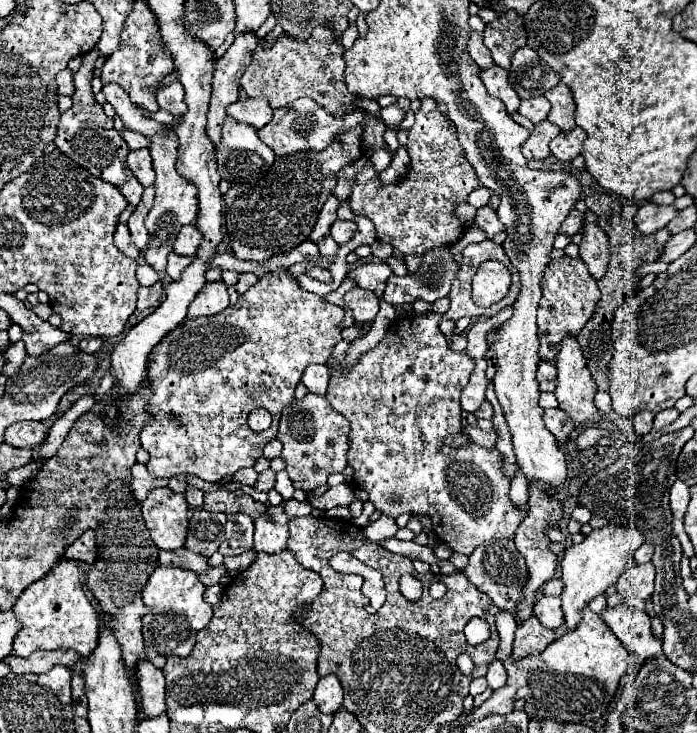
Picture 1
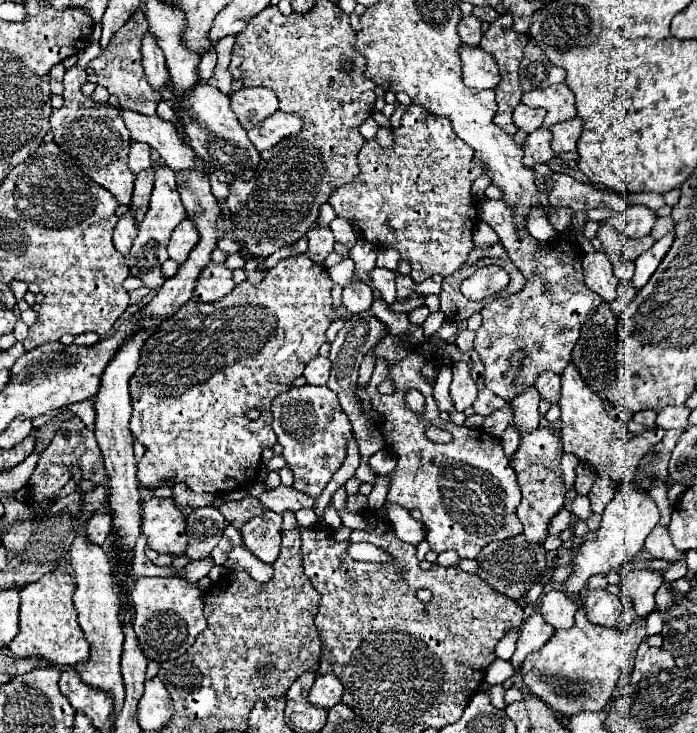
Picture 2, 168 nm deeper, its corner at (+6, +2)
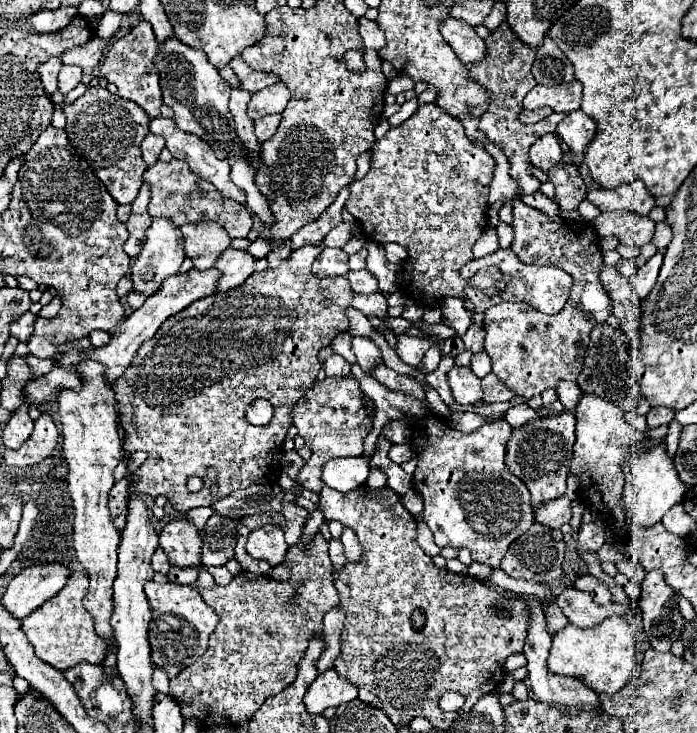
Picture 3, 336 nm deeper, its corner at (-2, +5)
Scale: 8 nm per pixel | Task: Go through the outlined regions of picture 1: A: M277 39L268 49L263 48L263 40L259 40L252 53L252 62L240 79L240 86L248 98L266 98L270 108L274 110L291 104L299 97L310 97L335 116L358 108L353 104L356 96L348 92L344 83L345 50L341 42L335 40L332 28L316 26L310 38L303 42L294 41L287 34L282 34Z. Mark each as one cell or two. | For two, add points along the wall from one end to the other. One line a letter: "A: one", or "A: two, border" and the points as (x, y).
A: one

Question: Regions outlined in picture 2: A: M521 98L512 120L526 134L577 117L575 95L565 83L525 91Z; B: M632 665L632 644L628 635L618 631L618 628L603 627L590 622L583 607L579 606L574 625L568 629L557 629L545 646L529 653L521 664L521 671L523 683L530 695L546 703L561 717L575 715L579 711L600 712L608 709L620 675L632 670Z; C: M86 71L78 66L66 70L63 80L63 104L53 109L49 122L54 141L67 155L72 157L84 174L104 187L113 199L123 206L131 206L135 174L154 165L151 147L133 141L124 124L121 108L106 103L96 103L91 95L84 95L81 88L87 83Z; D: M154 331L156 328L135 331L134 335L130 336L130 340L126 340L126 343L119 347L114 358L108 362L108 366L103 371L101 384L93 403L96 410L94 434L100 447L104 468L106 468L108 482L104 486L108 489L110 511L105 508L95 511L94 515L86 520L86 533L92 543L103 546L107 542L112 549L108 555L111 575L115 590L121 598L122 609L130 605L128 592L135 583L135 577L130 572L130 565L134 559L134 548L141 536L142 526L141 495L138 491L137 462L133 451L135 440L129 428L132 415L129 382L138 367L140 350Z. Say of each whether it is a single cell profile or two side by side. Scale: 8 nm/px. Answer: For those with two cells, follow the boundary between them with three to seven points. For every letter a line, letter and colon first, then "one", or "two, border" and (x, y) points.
A: two, border (521, 102), (530, 107), (540, 107), (545, 111), (543, 125)
B: one
C: two, border (132, 140), (127, 152), (127, 166), (134, 174)
D: two, border (110, 511), (111, 520), (106, 538), (107, 541)

